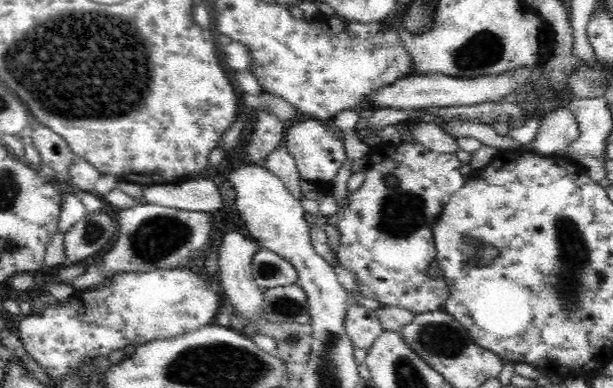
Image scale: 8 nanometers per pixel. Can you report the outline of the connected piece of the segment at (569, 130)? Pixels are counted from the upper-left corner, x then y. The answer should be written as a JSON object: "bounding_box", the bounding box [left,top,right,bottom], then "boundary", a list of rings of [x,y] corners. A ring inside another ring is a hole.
{"bounding_box":[522,106,578,156],"boundary":[[[566,106],[558,107],[543,115],[534,141],[523,144],[522,150],[544,156],[562,156],[568,146],[578,139],[578,133],[578,123],[574,115]]]}

